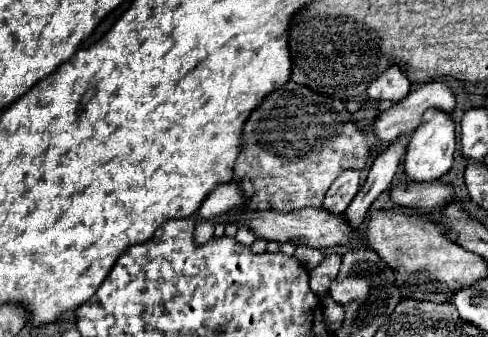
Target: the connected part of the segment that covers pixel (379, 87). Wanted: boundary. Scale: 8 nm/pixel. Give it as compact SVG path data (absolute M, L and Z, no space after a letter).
M392 65L384 73L380 73L374 81L368 83L366 93L368 97L378 99L378 101L382 99L400 101L410 93L410 81L406 79L406 75L402 73L398 65Z

